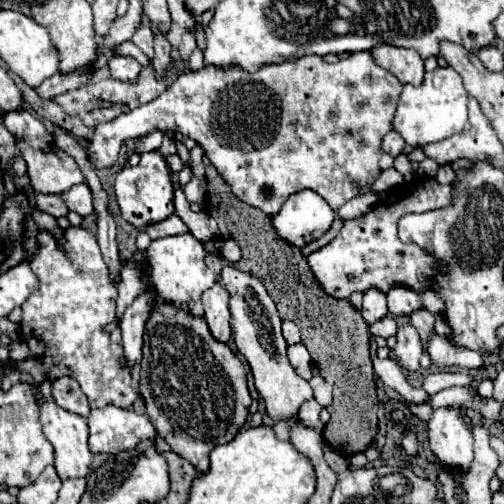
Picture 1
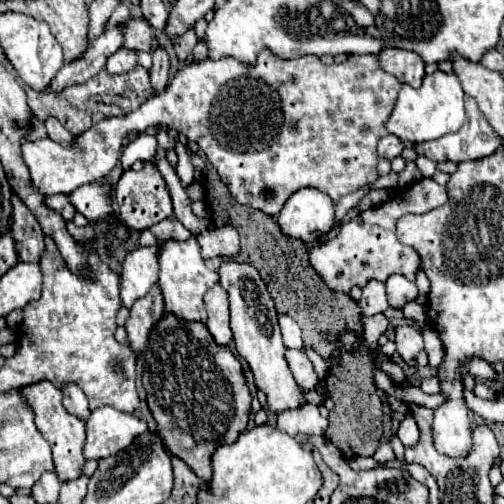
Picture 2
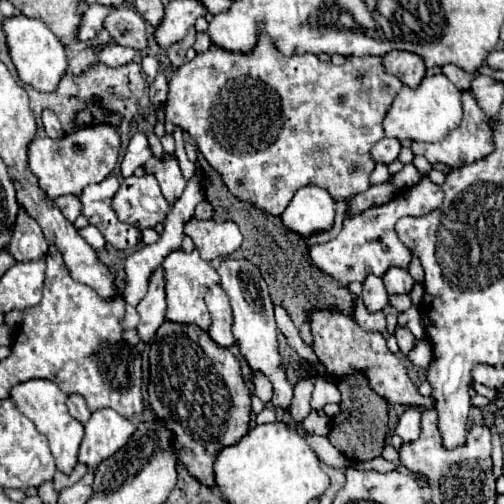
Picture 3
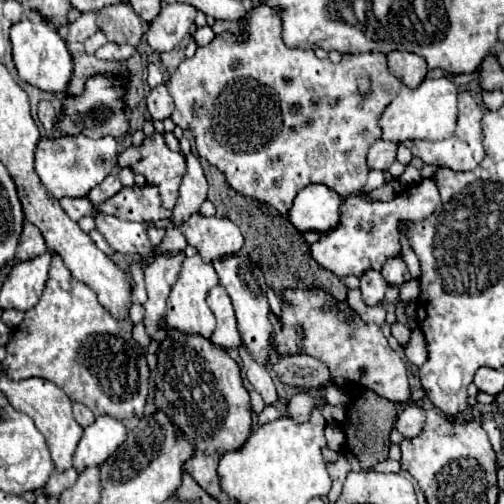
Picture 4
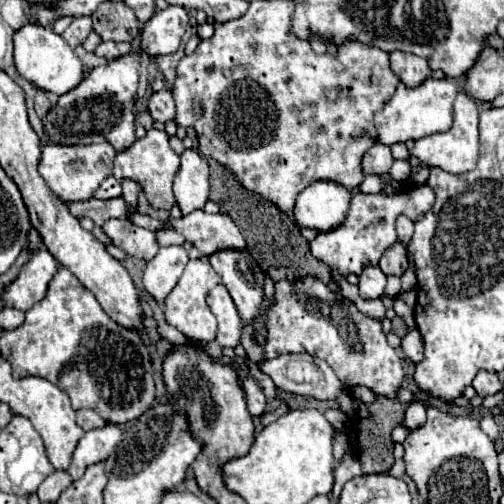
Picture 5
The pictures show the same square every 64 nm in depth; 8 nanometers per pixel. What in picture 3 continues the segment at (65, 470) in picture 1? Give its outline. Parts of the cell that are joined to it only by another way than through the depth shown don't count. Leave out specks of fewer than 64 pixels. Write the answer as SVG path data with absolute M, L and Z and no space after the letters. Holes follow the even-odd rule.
M50 380L22 382L22 384L12 388L10 396L16 400L16 406L20 408L20 412L26 414L36 424L38 432L48 438L52 456L56 460L56 468L64 474L70 474L74 470L74 466L78 464L76 456L78 456L78 448L80 448L82 436L84 436L84 426L68 414L68 408L66 408L66 398L68 396Z

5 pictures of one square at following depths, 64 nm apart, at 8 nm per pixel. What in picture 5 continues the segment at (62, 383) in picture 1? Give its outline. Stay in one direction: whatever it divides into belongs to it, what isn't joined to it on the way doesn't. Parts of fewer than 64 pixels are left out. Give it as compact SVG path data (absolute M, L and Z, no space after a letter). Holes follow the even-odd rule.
M82 408L82 410L76 410L76 422L82 430L92 430L92 428L100 428L104 426L104 420L90 408Z

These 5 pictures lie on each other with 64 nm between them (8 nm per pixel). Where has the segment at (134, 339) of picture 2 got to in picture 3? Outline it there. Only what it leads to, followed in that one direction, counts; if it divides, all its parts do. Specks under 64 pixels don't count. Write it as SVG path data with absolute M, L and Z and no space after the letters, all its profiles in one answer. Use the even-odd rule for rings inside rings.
M158 268L150 278L150 288L144 300L136 306L140 324L136 326L136 332L142 342L150 342L150 338L156 334L158 326L164 322L166 316L166 294L164 294L164 270Z

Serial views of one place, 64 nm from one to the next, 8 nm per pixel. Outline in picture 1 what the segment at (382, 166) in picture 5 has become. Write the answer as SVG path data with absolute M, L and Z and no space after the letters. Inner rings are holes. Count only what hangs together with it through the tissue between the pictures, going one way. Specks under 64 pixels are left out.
M392 130L384 136L384 140L382 140L382 150L384 152L388 152L392 156L398 156L402 152L402 148L404 148L404 138L398 132Z

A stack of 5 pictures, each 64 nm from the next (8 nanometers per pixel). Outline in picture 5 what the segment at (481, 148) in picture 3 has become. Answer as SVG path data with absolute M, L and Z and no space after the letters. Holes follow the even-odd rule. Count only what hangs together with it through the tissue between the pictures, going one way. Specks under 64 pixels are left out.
M458 92L454 102L454 124L444 134L432 134L426 138L416 140L416 146L412 148L412 156L416 156L426 166L438 166L452 174L470 172L476 168L478 162L478 104L472 96L466 92Z

